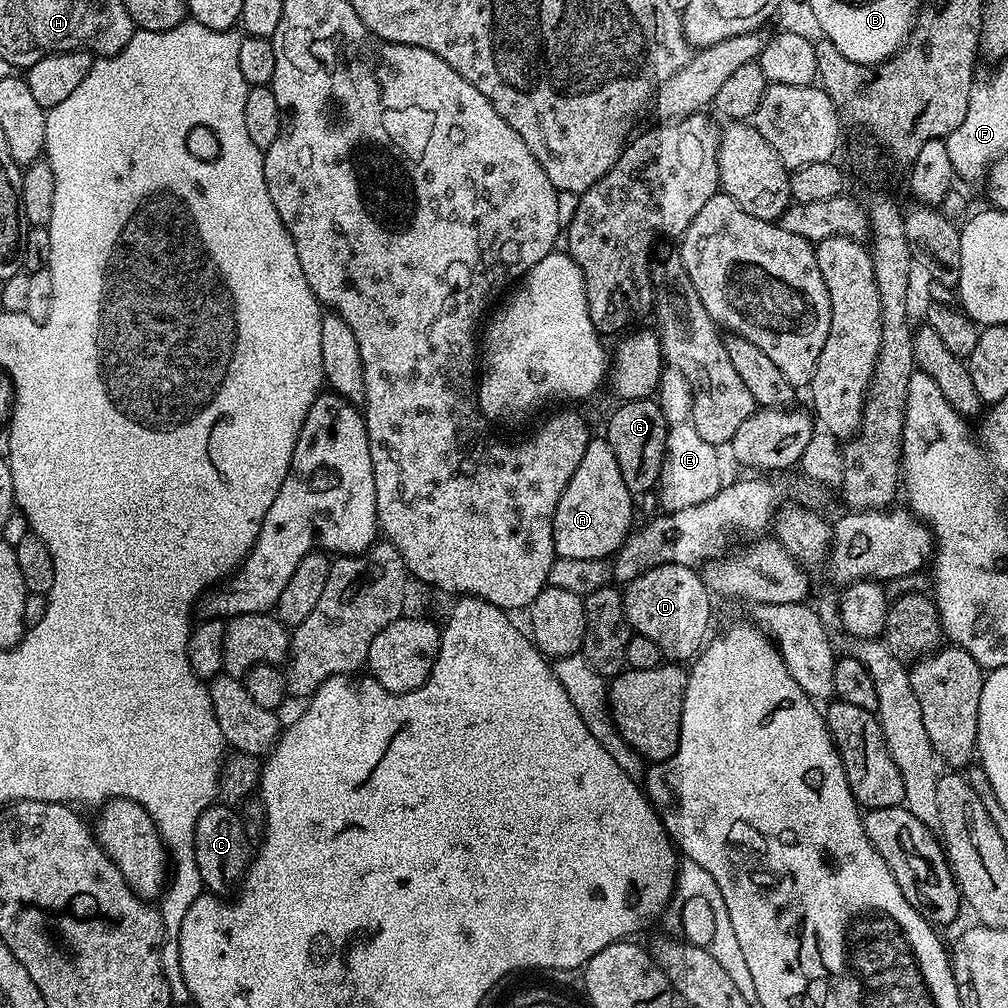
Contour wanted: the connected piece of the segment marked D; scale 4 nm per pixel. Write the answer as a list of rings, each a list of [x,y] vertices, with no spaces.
[[[663,564],[654,570],[646,570],[646,574],[642,574],[637,580],[633,580],[623,589],[623,593],[626,618],[633,633],[654,641],[658,645],[658,650],[662,650],[665,661],[688,662],[700,655],[710,636],[708,627],[712,624],[713,597],[704,584],[703,575],[696,568],[687,568],[677,564]]]

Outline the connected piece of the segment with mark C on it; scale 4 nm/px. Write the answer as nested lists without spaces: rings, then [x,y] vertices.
[[[214,802],[198,818],[198,826],[194,830],[194,854],[196,855],[196,865],[198,866],[201,885],[209,893],[221,898],[227,897],[243,881],[244,873],[247,872],[250,863],[248,832],[244,829],[244,824],[240,821],[240,816],[236,812],[239,811],[235,807]]]

